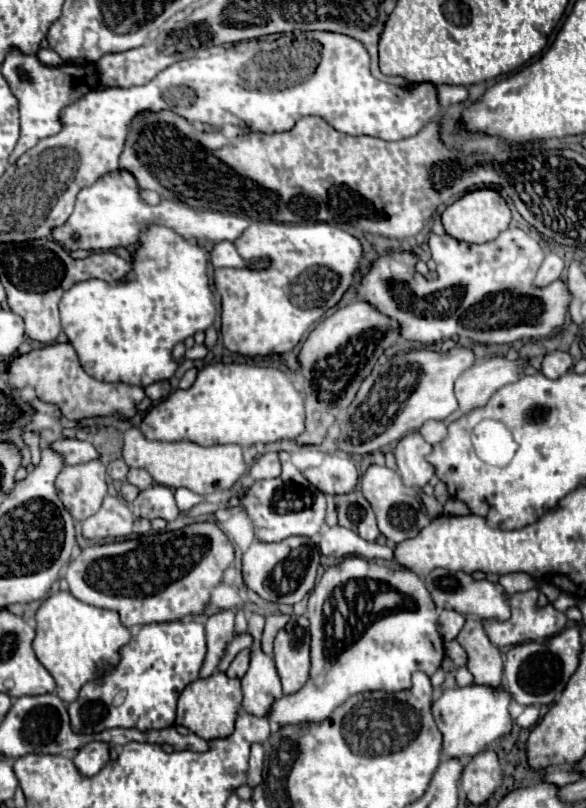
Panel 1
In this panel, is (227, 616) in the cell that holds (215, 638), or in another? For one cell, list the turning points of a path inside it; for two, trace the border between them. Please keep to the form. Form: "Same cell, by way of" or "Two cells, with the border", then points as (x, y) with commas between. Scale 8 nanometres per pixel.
Same cell, by way of (224, 630)

